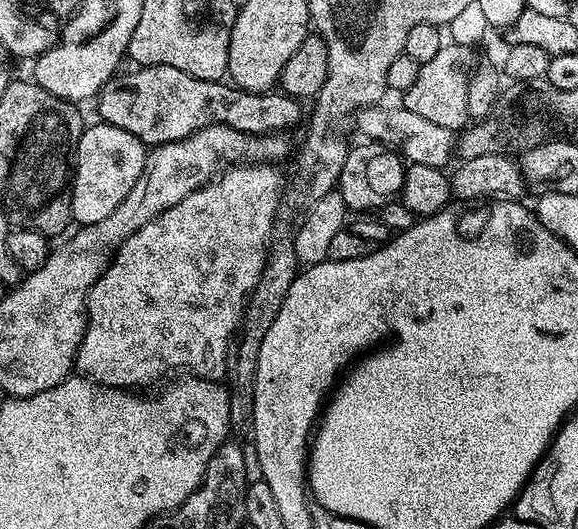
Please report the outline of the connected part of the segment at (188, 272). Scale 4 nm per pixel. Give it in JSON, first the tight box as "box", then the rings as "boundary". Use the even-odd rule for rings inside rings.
{"box":[75,161,285,389],"boundary":[[[247,161],[242,165],[231,165],[205,186],[199,187],[189,197],[177,201],[169,209],[165,209],[153,221],[141,225],[120,247],[115,248],[111,262],[103,271],[103,276],[96,281],[93,289],[87,294],[87,328],[75,355],[75,367],[94,383],[106,387],[122,387],[124,389],[143,389],[151,387],[158,379],[166,377],[170,371],[179,371],[188,367],[192,376],[200,379],[219,381],[227,375],[227,353],[231,349],[231,341],[236,338],[239,325],[243,321],[243,311],[247,308],[253,289],[259,283],[263,270],[267,267],[269,240],[272,238],[271,226],[275,223],[275,214],[280,214],[281,200],[285,190],[285,175],[278,171],[278,166],[267,161]]]}

